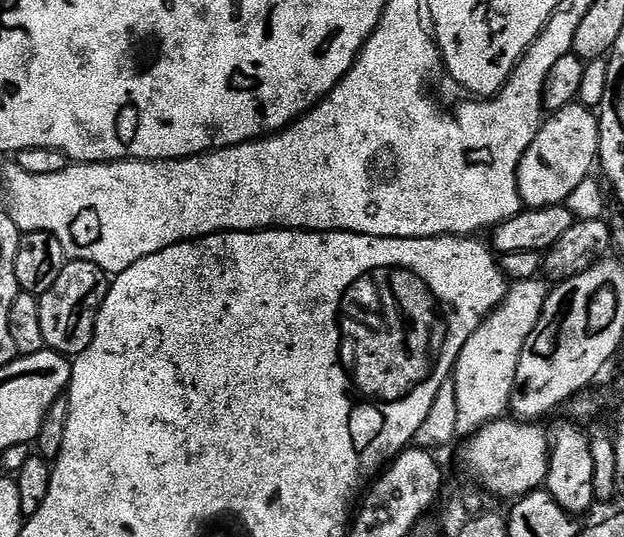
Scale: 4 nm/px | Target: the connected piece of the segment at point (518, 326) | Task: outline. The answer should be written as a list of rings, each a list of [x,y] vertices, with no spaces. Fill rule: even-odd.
[[[537,279],[513,283],[506,290],[503,302],[482,321],[475,333],[471,333],[471,337],[467,337],[451,376],[459,412],[455,421],[458,436],[468,436],[483,429],[485,423],[510,414],[509,398],[515,389],[515,373],[519,373],[519,357],[523,357],[527,337],[531,337],[535,325],[539,325],[549,293],[550,288]]]

